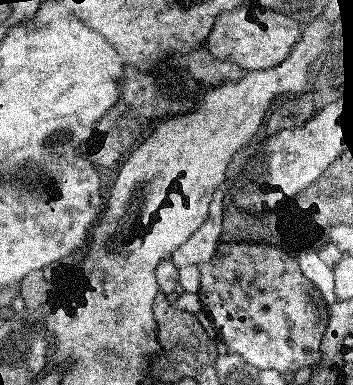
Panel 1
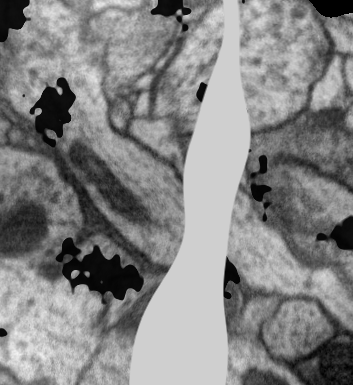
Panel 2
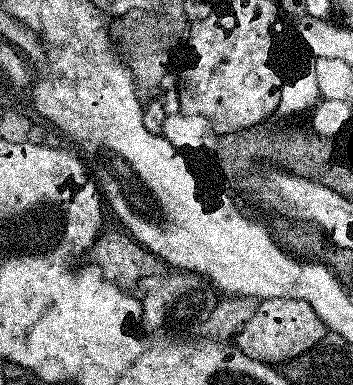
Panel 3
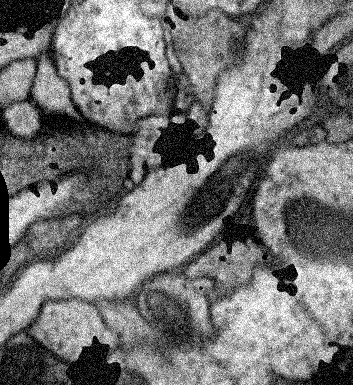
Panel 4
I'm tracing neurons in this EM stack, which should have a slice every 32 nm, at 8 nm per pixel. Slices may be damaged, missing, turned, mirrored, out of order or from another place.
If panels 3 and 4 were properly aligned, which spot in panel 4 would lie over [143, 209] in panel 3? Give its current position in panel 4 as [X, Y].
[209, 209]

